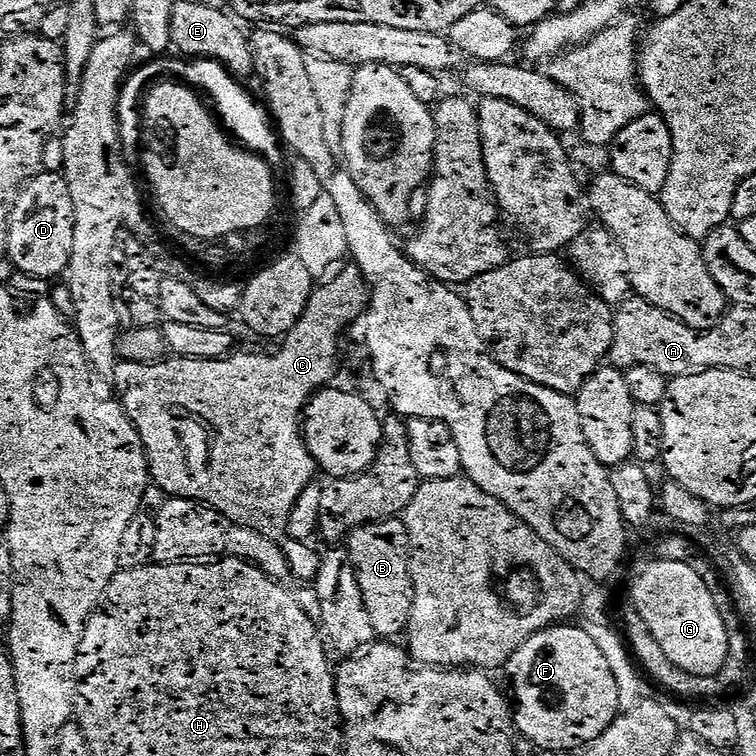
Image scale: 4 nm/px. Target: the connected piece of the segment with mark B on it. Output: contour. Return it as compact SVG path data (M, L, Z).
M393 518L378 524L364 524L348 537L346 547L348 557L356 567L358 586L362 586L362 602L366 602L366 611L370 614L370 622L377 637L403 637L408 631L410 610L414 606L408 531L403 519Z

